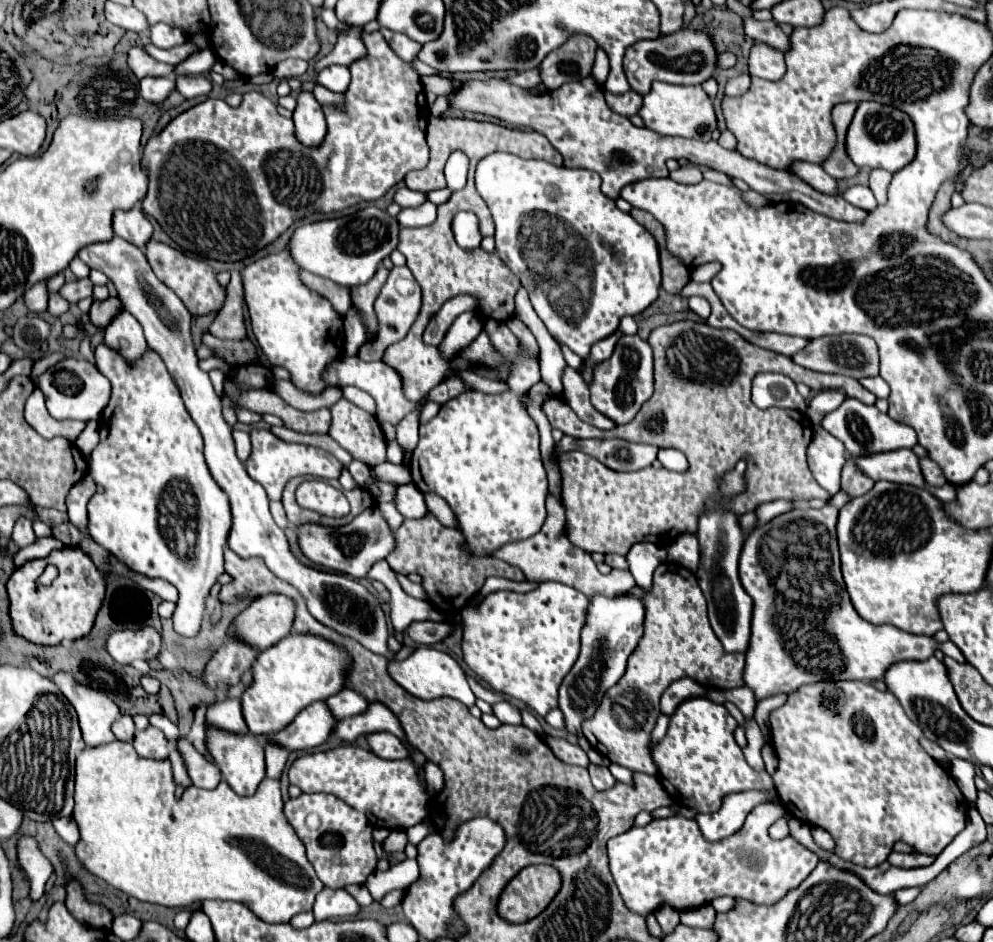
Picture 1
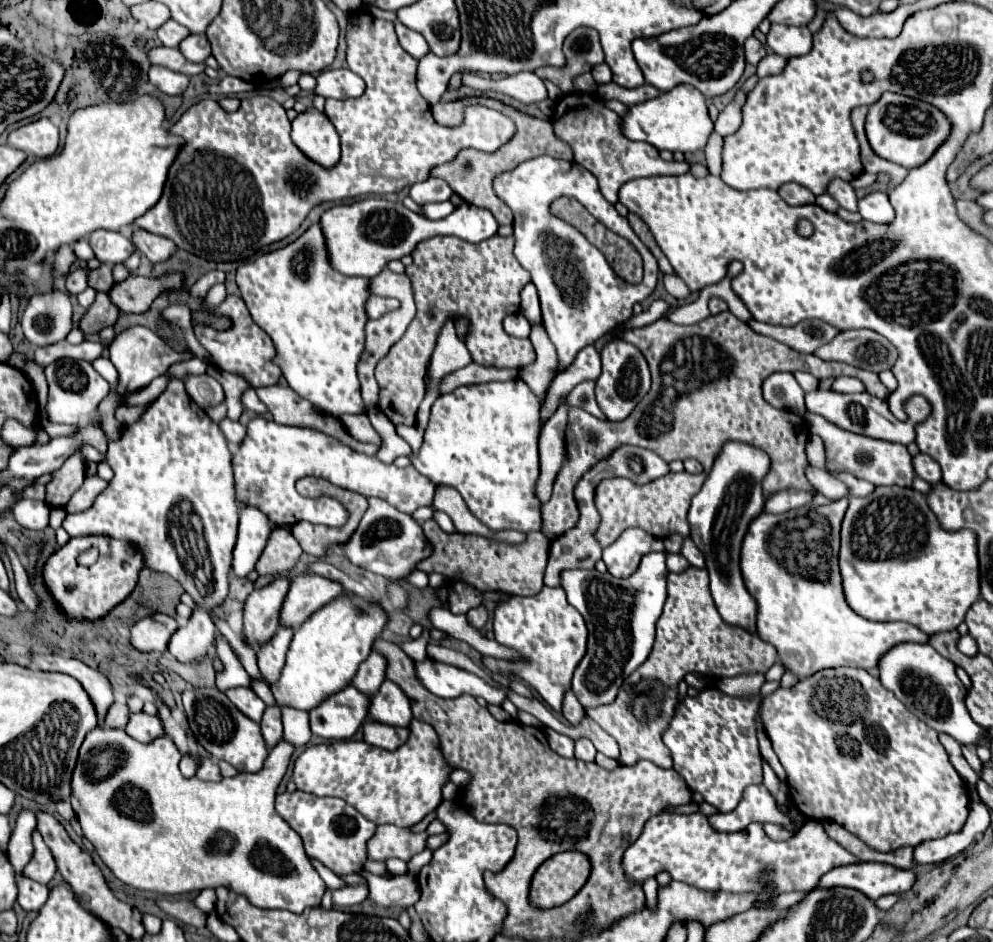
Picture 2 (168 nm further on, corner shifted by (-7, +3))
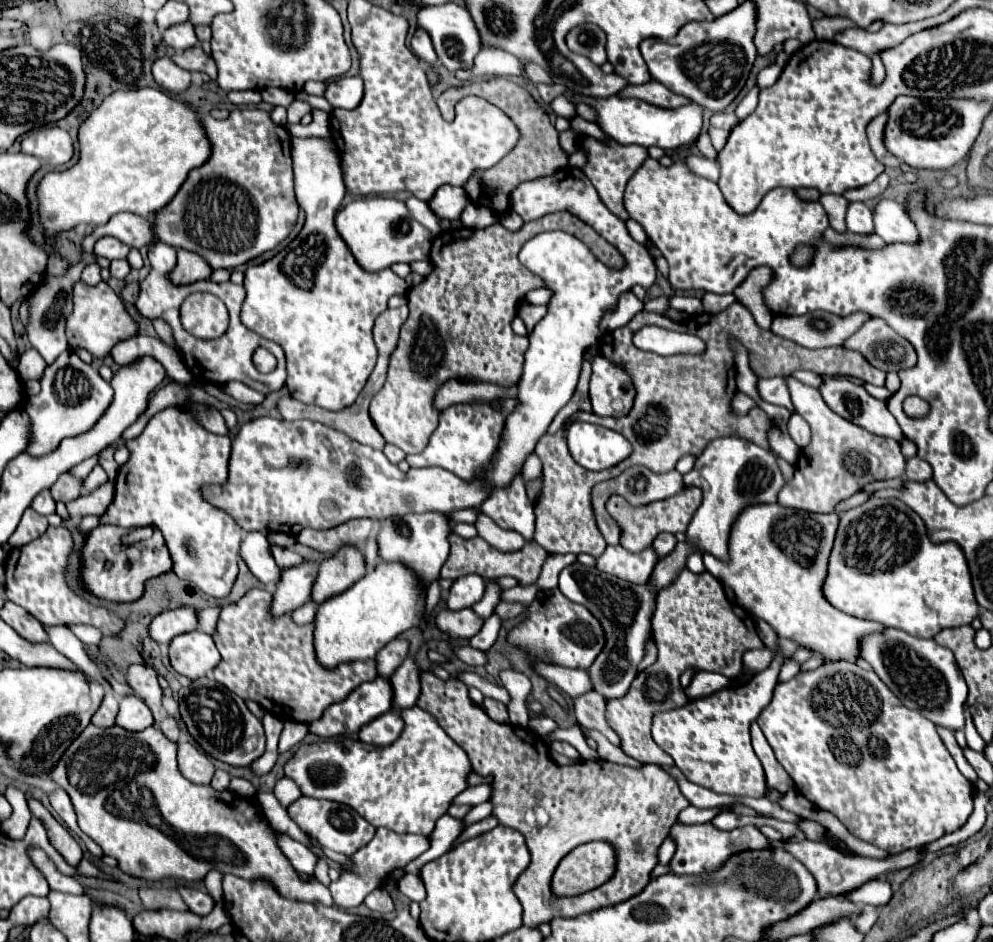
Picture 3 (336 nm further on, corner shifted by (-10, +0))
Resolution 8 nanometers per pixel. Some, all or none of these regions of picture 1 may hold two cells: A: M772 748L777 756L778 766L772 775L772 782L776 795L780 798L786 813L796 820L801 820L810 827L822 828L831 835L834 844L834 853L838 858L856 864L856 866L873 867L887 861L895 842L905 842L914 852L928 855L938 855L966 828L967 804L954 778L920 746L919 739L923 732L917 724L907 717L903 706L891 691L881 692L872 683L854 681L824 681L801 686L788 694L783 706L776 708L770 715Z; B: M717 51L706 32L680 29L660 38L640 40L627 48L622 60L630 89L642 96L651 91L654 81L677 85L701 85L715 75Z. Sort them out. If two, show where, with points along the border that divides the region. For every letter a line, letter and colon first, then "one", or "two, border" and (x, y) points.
A: one
B: one

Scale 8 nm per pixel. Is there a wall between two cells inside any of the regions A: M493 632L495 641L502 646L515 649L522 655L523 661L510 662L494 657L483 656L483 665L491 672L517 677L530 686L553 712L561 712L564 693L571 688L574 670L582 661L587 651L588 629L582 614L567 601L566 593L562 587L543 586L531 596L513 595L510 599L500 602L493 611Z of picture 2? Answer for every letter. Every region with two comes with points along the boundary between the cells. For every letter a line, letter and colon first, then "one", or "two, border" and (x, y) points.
A: one

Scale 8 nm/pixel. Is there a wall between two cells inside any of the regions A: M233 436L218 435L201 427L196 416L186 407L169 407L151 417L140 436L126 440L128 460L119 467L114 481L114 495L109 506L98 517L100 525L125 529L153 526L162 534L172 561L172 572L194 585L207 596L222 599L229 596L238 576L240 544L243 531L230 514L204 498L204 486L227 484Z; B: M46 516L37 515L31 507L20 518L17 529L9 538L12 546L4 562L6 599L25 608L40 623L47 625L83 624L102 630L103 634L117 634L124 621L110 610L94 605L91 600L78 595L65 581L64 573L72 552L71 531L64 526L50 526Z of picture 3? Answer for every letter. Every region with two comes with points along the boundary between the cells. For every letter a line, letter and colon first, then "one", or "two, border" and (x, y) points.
A: one
B: two, border (49, 525), (34, 539), (12, 548)

